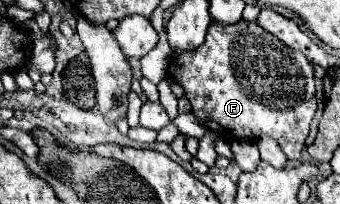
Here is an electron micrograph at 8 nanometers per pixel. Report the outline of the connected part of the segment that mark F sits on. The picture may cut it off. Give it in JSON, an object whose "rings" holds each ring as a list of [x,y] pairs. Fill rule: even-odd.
{"rings":[[[212,23],[202,47],[172,55],[170,77],[186,91],[192,113],[204,127],[224,139],[252,139],[270,135],[290,161],[300,161],[318,101],[314,65],[298,51],[286,47],[258,23]]]}

